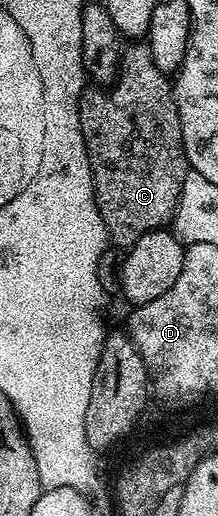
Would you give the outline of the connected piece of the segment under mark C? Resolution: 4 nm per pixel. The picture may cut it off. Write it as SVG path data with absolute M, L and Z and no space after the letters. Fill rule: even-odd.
M136 41L128 46L123 48L120 70L114 82L105 90L109 91L105 95L85 93L80 97L80 129L84 133L84 148L92 170L96 204L109 240L120 249L131 247L138 237L159 231L173 222L176 206L180 204L182 181L186 181L190 170L173 84L165 71L154 65L152 50L147 45Z

